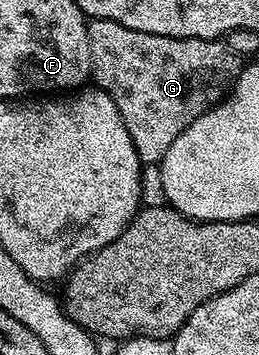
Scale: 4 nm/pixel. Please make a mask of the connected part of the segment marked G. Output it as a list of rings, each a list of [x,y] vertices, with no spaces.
[[[90,19],[86,28],[93,82],[98,82],[95,84],[116,101],[116,109],[120,109],[120,117],[124,117],[128,137],[132,137],[132,145],[136,145],[136,153],[143,164],[161,164],[172,141],[176,141],[176,137],[180,137],[196,117],[222,102],[238,79],[239,56],[232,54],[225,42],[217,39],[177,39],[156,33],[140,33],[107,19]]]

